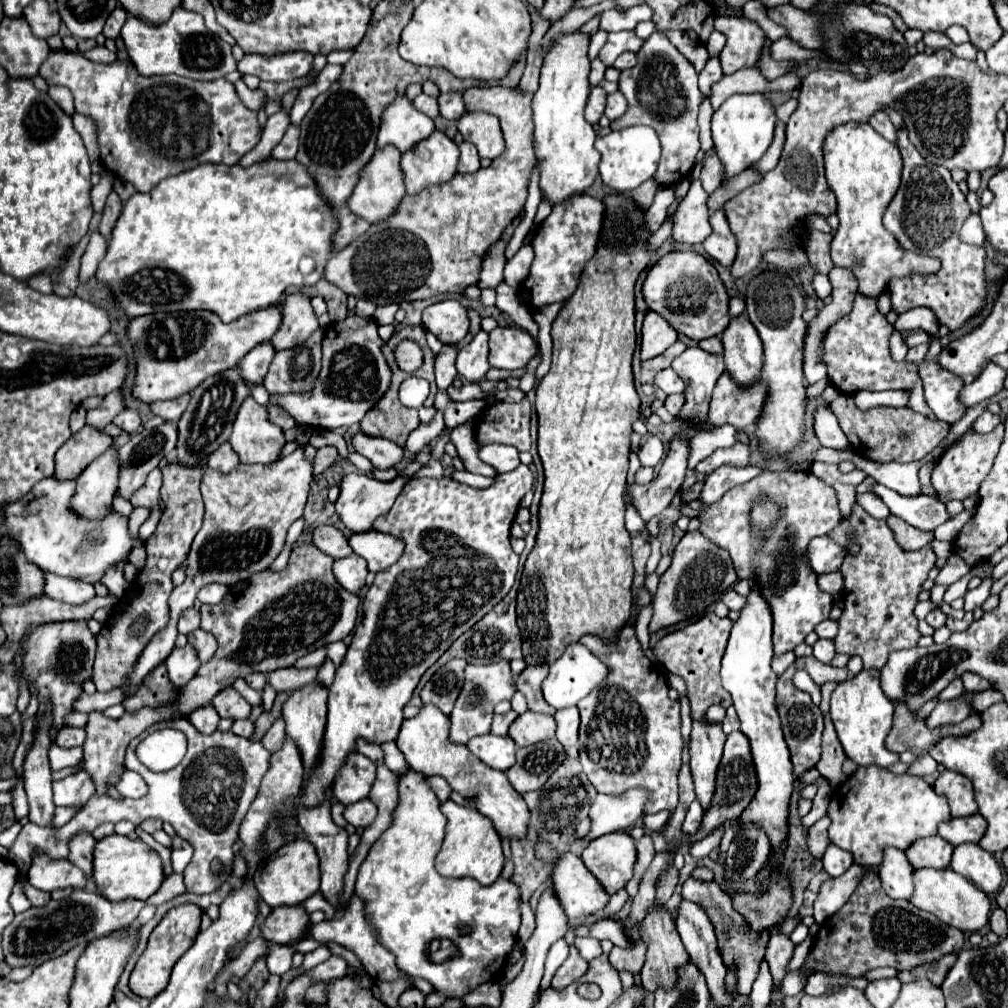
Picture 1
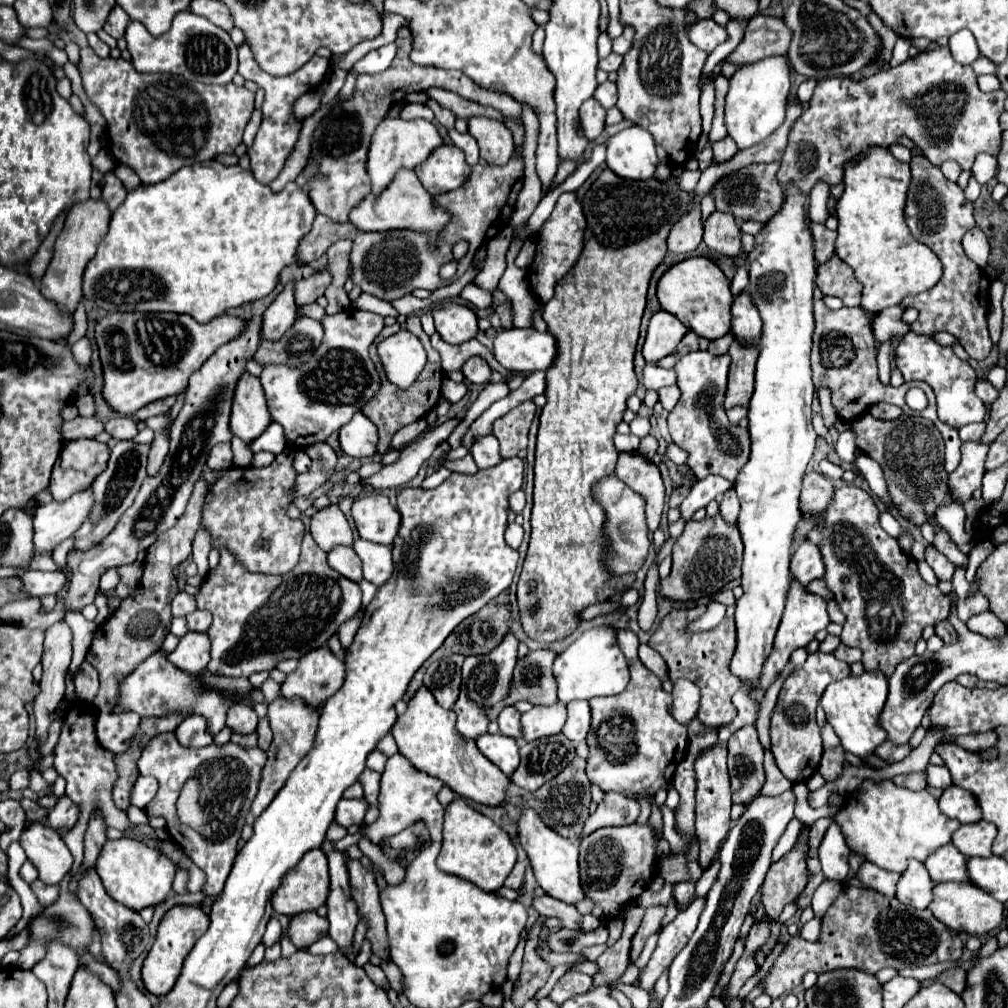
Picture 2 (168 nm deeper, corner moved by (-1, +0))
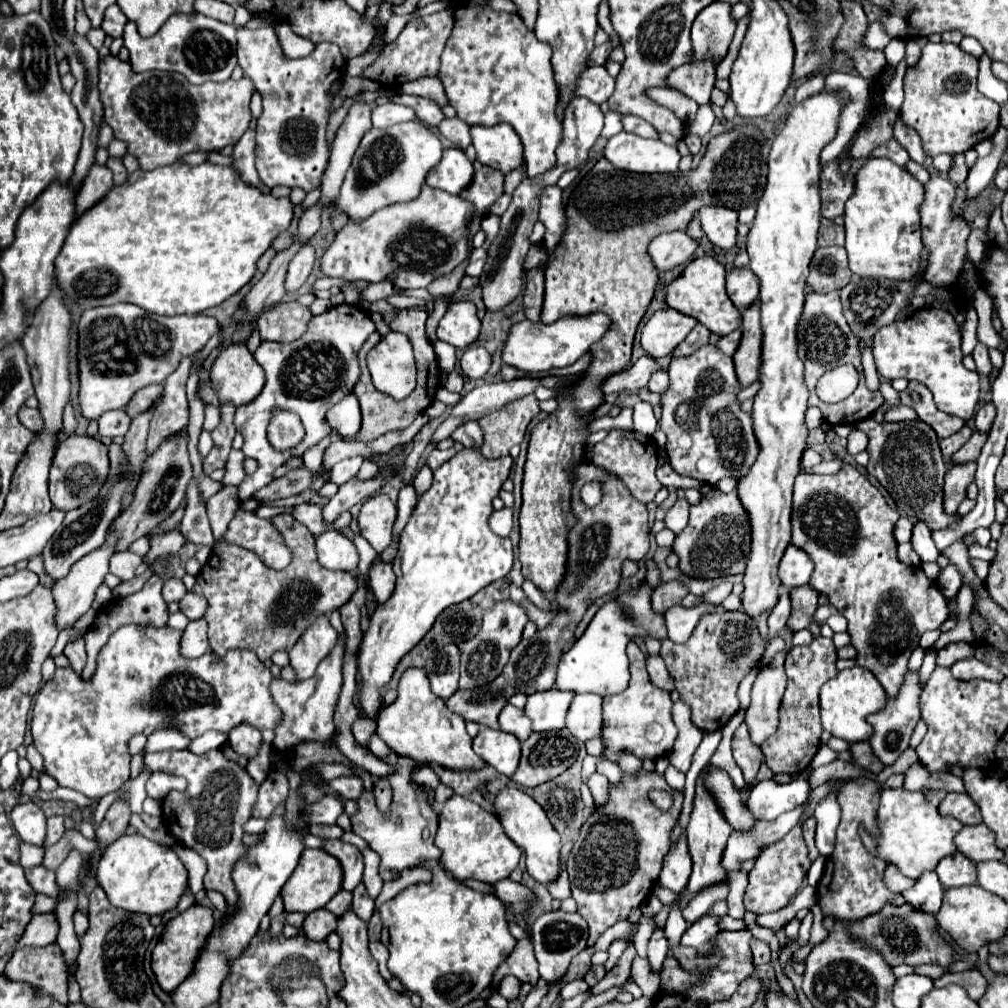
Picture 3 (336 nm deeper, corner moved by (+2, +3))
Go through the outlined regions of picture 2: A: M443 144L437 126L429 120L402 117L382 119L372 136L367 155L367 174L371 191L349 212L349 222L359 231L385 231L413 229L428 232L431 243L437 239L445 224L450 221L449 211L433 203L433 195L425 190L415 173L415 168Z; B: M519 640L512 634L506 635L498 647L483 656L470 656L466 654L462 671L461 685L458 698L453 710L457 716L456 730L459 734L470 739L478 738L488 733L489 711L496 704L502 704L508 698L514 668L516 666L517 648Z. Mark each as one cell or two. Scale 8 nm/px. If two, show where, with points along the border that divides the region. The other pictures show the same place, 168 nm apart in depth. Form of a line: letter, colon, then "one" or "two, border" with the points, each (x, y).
A: two, border (414, 171), (409, 168), (401, 168), (380, 192), (375, 193), (371, 191)
B: one

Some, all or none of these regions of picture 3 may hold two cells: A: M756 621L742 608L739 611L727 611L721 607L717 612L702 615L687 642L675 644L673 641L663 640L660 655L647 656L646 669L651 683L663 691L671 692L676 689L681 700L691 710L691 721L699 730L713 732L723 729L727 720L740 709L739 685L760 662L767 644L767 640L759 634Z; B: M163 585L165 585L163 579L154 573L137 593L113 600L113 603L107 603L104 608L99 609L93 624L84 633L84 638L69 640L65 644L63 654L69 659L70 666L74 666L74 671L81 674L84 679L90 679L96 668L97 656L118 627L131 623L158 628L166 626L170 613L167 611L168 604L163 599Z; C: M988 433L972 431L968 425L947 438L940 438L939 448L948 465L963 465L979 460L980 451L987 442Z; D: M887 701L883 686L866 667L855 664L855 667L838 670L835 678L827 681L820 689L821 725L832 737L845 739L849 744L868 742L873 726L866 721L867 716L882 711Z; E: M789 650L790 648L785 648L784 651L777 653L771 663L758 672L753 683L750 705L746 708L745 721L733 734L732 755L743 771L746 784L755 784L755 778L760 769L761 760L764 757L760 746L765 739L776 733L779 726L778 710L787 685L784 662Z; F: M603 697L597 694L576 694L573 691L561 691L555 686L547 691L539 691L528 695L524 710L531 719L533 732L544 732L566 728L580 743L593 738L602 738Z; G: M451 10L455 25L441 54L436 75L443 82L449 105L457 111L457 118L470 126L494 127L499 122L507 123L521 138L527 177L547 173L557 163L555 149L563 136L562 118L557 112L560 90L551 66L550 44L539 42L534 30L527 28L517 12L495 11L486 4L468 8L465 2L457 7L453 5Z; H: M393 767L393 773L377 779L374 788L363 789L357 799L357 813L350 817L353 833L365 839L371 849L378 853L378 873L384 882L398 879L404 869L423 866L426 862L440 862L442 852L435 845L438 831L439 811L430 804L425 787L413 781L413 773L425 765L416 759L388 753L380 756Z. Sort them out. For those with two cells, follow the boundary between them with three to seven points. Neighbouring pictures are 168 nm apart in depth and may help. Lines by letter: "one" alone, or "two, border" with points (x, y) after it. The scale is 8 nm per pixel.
A: two, border (660, 655), (668, 672), (676, 688)
B: two, border (84, 638), (85, 662), (81, 667), (81, 673)
C: two, border (974, 431), (949, 458), (948, 462)
D: one
E: two, border (744, 721), (750, 739), (759, 746)
F: two, border (575, 693), (567, 708), (565, 716), (566, 727)
G: one
H: two, border (381, 779), (390, 787), (388, 808), (385, 811), (378, 808), (374, 788)

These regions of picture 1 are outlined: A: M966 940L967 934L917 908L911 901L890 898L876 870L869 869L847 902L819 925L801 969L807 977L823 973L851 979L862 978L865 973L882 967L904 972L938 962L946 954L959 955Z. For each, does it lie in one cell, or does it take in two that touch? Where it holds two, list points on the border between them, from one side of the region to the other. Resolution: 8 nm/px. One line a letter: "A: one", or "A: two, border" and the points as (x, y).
A: one

